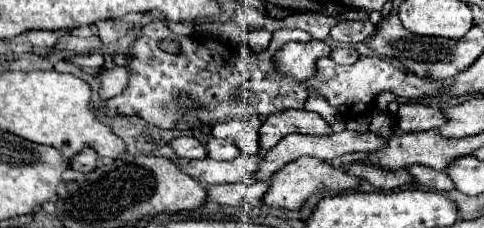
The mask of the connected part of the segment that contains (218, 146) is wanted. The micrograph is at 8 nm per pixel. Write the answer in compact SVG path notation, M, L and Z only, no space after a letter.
M208 138L208 144L206 144L206 150L208 150L208 156L214 158L214 160L234 160L238 158L238 148L230 142L222 142L222 140L216 140L216 138Z

